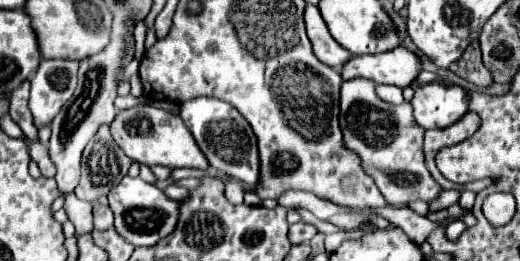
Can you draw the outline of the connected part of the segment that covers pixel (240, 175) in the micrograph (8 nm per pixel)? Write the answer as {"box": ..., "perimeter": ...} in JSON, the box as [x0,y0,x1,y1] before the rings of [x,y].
{"box":[180,96,258,184],"perimeter":[[[200,96],[194,100],[188,100],[182,104],[180,118],[196,138],[198,146],[210,160],[212,168],[224,170],[226,174],[246,182],[246,184],[256,184],[258,182],[258,148],[256,148],[256,136],[250,128],[250,124],[244,120],[244,116],[228,102],[222,102],[218,98],[210,96]]]}

